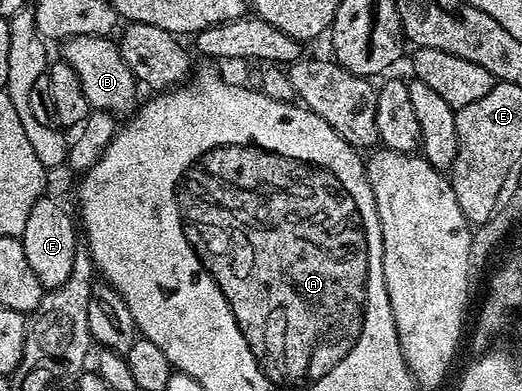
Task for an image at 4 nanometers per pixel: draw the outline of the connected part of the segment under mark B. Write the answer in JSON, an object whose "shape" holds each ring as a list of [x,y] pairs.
{"shape":[[[103,34],[75,36],[64,39],[63,46],[63,61],[75,68],[75,74],[79,76],[79,84],[83,88],[83,96],[87,96],[93,110],[108,110],[113,115],[122,116],[134,109],[138,101],[139,83],[131,68],[127,68],[127,60],[123,60],[120,45],[112,37]]]}

